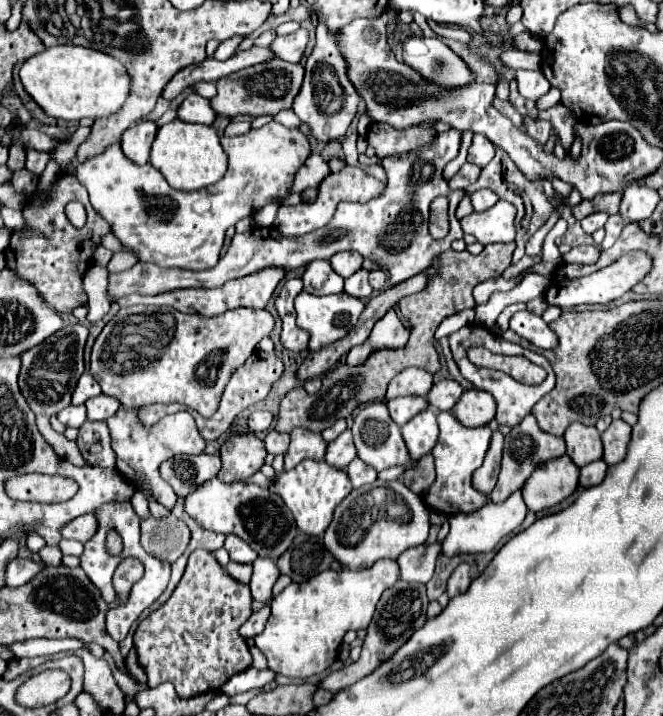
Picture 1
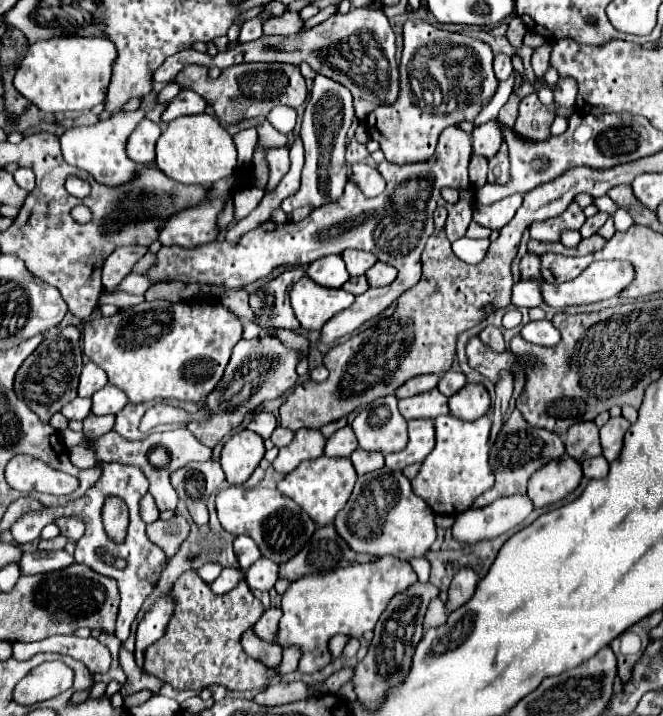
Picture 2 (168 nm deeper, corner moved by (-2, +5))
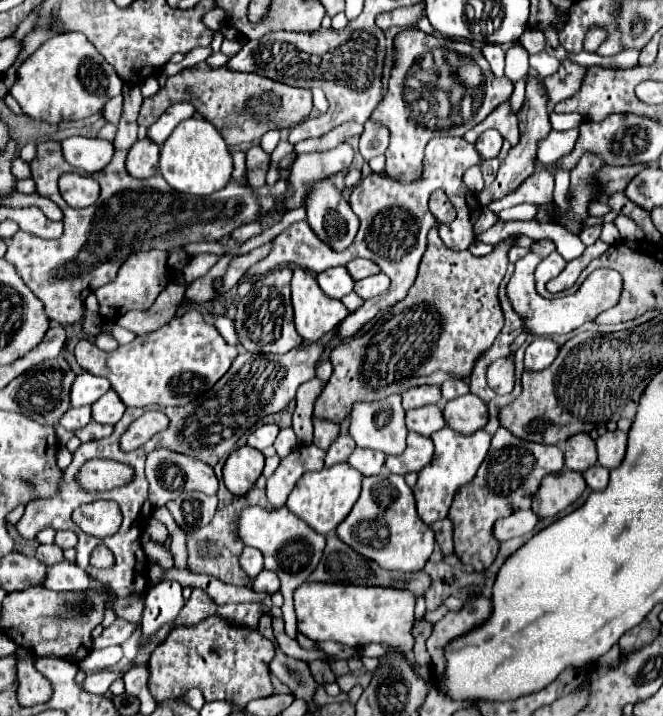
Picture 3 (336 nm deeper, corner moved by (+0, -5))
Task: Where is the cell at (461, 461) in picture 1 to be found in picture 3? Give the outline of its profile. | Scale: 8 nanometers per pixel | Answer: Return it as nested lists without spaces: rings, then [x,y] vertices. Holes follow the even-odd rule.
[[[443,427],[441,431],[431,435],[431,441],[435,443],[433,461],[419,471],[417,485],[413,487],[413,495],[415,495],[415,501],[417,501],[419,517],[427,525],[433,525],[435,521],[445,519],[447,513],[449,513],[449,507],[451,507],[451,503],[453,503],[453,499],[457,495],[457,491],[465,483],[473,481],[473,475],[477,473],[481,461],[487,455],[487,449],[489,449],[489,443],[491,443],[491,435],[485,429],[479,429],[477,433],[465,437],[461,433],[451,431],[449,427]]]

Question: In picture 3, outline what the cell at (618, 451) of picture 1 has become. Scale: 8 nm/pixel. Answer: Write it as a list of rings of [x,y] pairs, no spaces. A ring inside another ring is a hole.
[[[621,429],[607,431],[597,439],[597,451],[599,451],[599,465],[605,469],[615,469],[623,457],[627,447],[627,433]]]

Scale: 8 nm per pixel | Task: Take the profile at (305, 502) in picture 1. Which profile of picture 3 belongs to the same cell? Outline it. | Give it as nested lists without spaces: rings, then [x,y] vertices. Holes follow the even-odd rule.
[[[349,463],[323,467],[321,471],[309,471],[297,481],[295,489],[291,491],[291,495],[287,499],[287,509],[291,513],[295,513],[297,517],[301,517],[317,533],[321,533],[321,535],[333,533],[335,527],[349,515],[351,507],[359,499],[361,479],[363,479],[363,475],[357,469],[349,467]]]

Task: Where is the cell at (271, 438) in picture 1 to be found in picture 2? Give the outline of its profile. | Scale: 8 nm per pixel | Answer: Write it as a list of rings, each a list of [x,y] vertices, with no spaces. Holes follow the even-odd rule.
[[[279,425],[279,427],[273,431],[271,441],[273,441],[273,445],[275,445],[275,447],[279,447],[279,449],[281,449],[281,447],[285,447],[285,445],[289,445],[289,443],[291,443],[293,435],[295,435],[295,433],[293,433],[291,429],[287,429],[287,427],[281,427],[281,425]]]

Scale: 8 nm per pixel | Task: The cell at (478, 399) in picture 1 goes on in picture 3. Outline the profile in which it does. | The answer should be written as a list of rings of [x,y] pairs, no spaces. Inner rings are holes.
[[[473,393],[447,401],[443,407],[443,417],[449,429],[463,433],[463,435],[471,435],[483,429],[489,421],[487,405]]]

